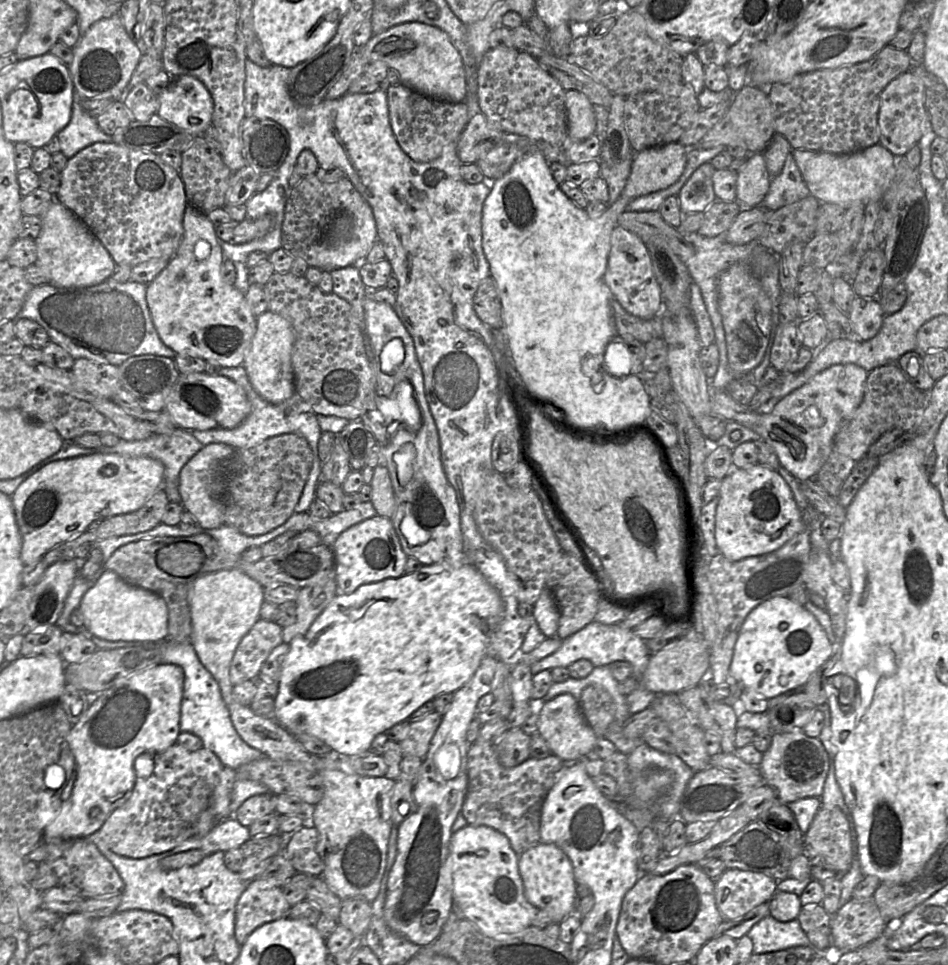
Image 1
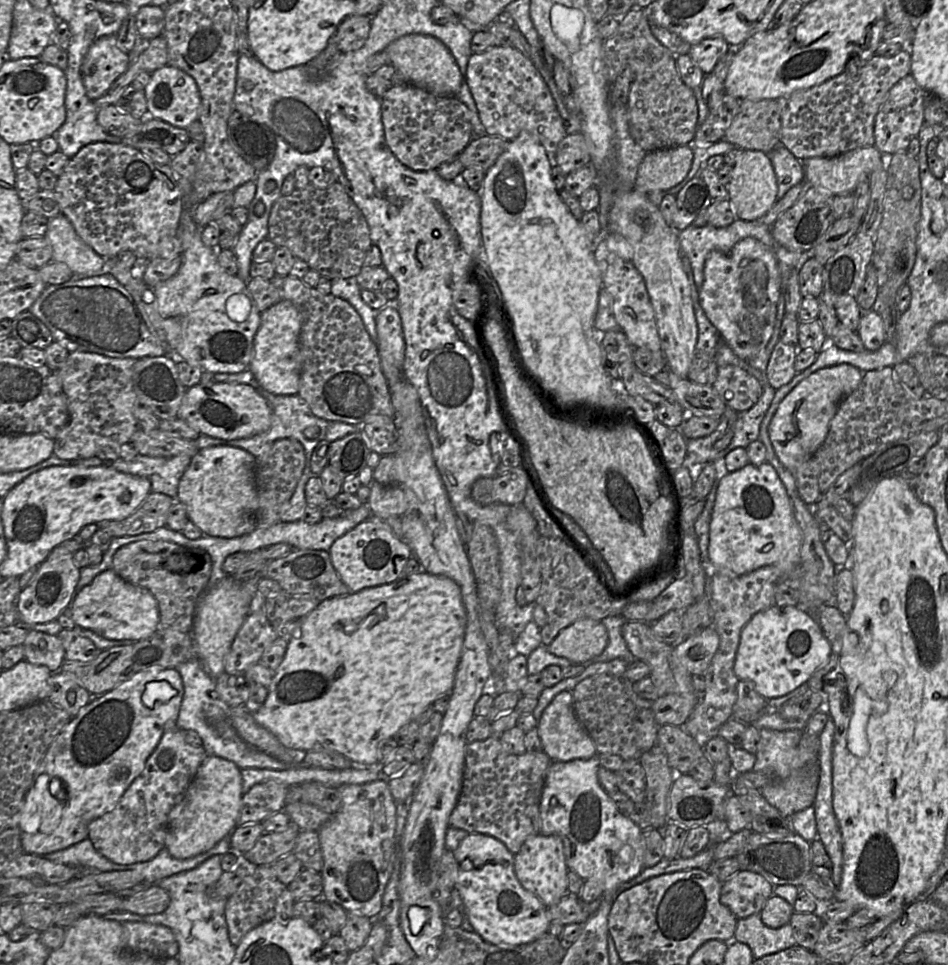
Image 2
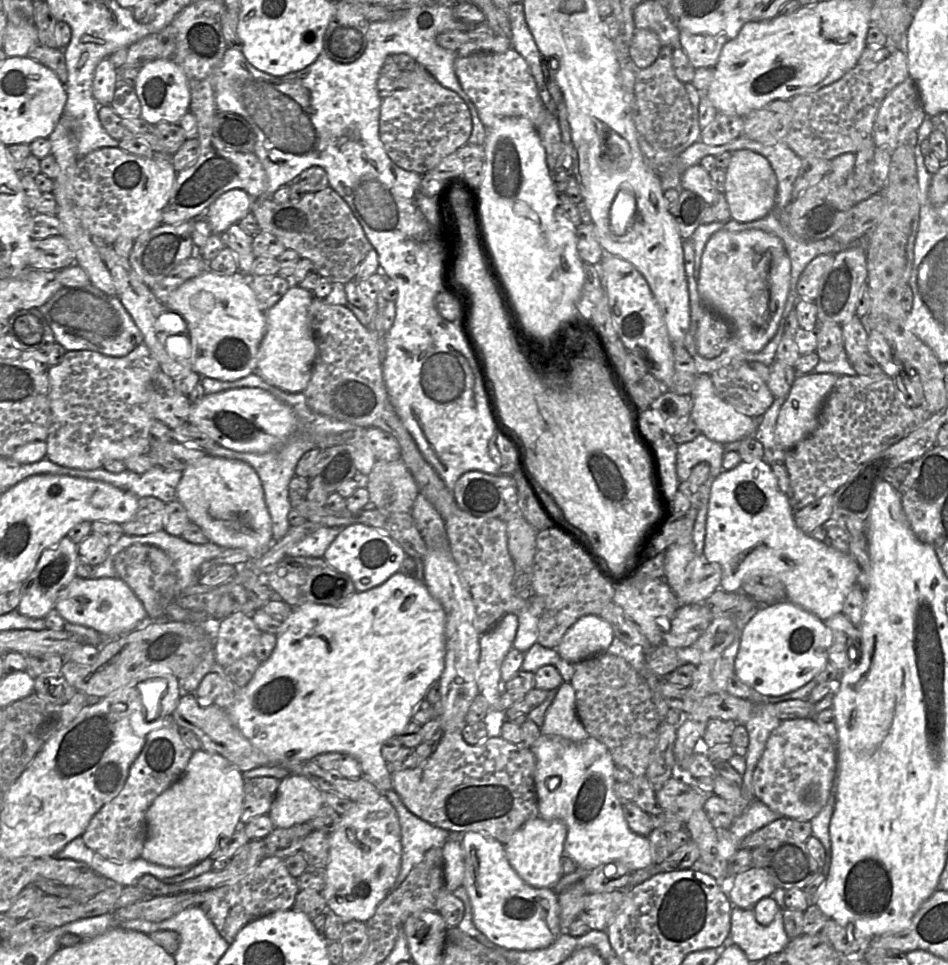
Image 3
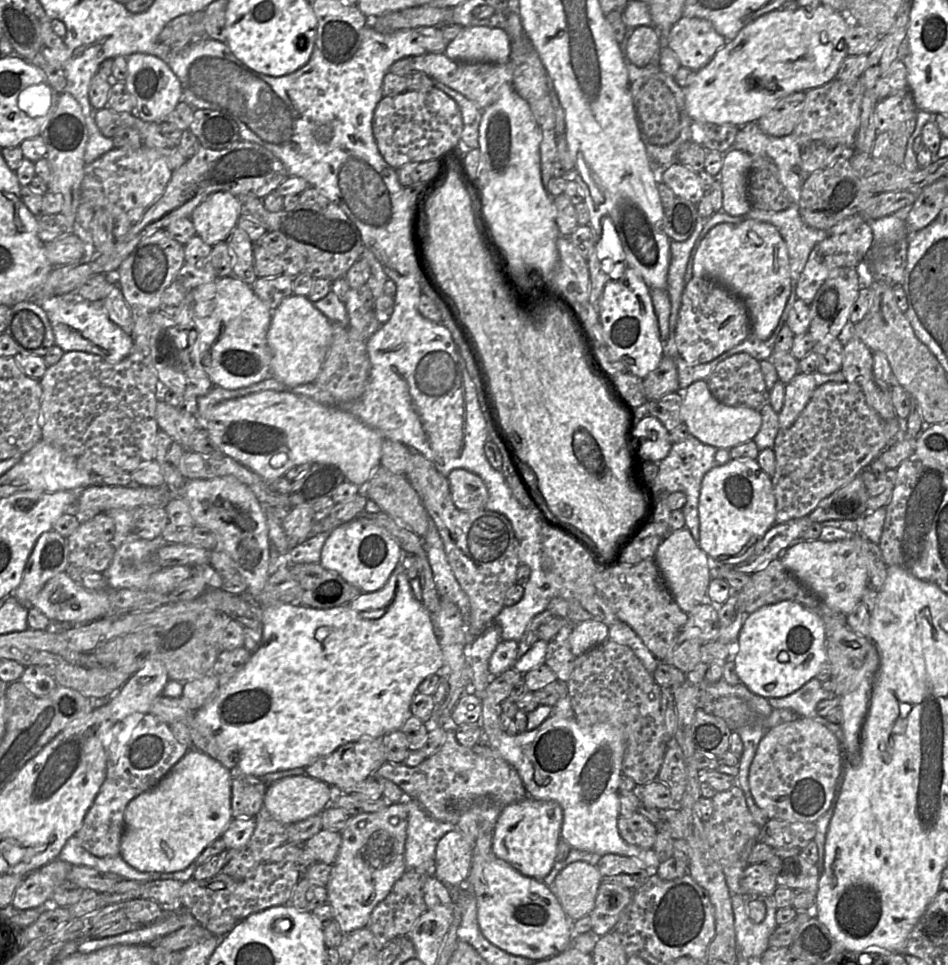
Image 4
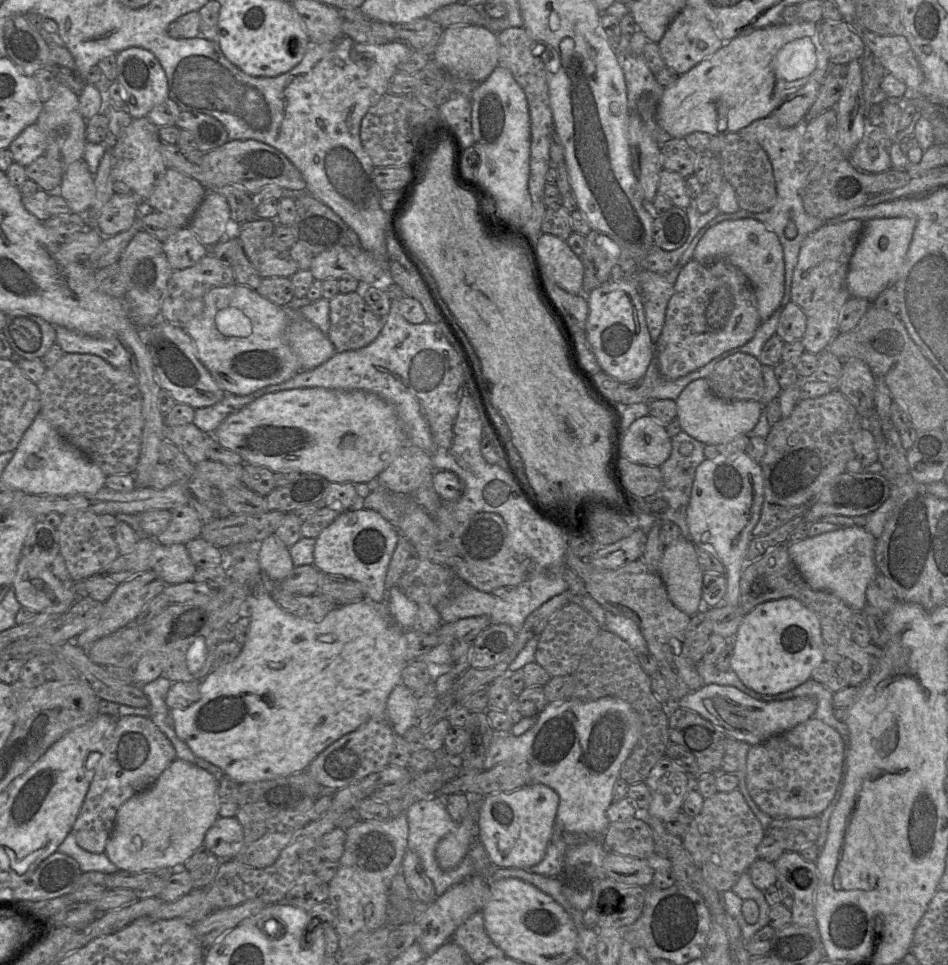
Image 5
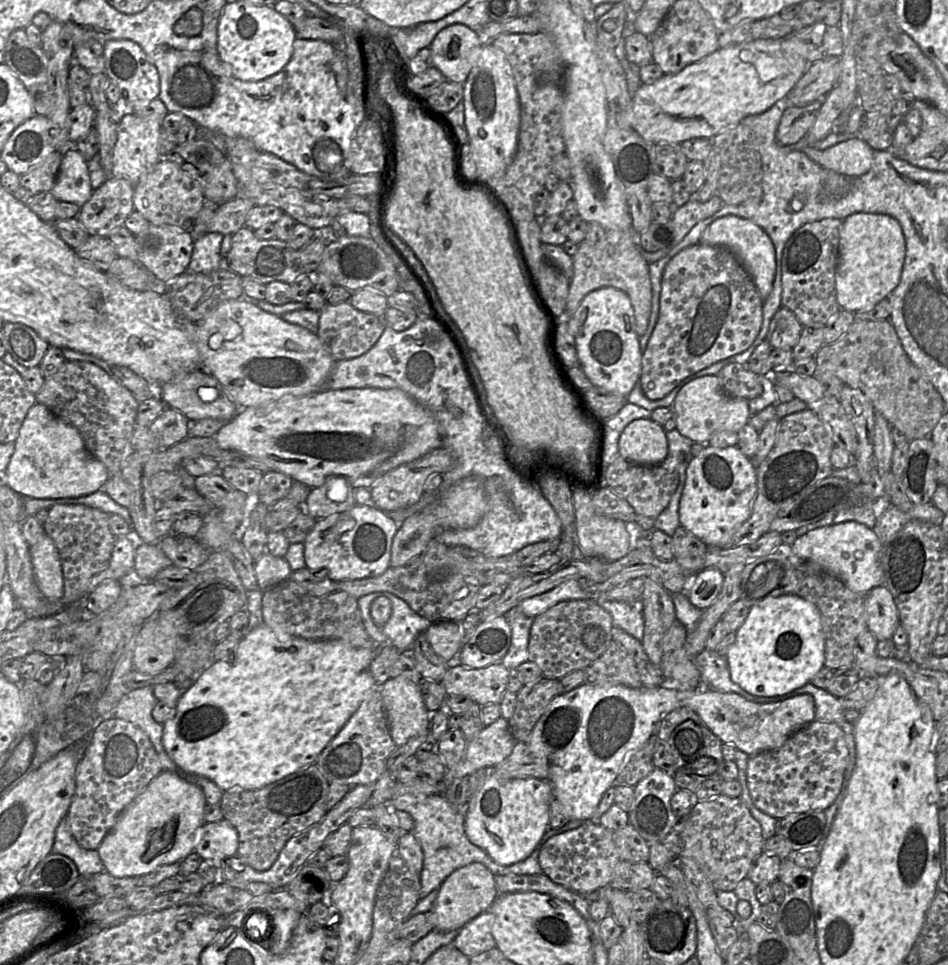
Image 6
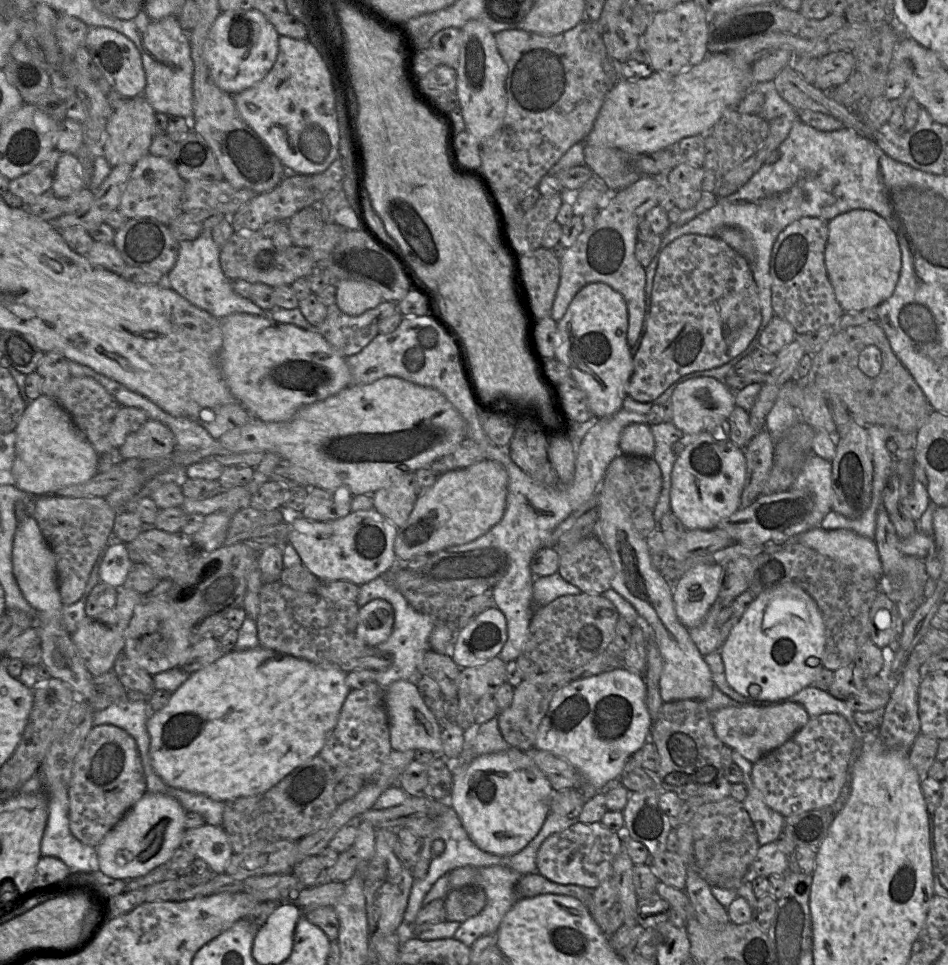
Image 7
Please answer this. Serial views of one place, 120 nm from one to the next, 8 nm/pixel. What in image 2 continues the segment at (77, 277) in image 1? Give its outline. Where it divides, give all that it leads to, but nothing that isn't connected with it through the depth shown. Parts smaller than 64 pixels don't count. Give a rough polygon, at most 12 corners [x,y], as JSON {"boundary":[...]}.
{"boundary":[[63,215],[44,235],[53,261],[75,276],[106,272],[107,259],[77,235]]}

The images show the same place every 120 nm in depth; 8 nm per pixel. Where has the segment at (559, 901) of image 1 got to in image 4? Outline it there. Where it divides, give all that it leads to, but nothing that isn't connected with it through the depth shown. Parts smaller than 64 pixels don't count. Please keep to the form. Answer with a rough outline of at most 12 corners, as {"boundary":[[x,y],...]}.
{"boundary":[[527,797],[506,806],[492,853],[542,881],[556,861],[563,811]]}

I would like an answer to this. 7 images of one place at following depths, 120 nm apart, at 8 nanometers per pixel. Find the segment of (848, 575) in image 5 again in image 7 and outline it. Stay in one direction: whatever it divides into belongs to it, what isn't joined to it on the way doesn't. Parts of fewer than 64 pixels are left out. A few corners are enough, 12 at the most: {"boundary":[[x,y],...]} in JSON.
{"boundary":[[815,527],[801,543],[879,581],[874,539],[850,530]]}

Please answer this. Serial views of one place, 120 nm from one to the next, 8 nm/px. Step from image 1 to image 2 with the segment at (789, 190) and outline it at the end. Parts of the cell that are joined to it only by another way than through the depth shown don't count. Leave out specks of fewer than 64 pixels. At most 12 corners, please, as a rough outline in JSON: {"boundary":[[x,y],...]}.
{"boundary":[[783,145],[768,153],[777,198],[805,180],[802,162]]}

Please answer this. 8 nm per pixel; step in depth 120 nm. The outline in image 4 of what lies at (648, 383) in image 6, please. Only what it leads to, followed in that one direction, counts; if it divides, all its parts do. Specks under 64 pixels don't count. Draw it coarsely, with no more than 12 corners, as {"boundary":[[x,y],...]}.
{"boundary":[[716,281],[685,285],[675,342],[689,364],[751,335],[744,303]]}

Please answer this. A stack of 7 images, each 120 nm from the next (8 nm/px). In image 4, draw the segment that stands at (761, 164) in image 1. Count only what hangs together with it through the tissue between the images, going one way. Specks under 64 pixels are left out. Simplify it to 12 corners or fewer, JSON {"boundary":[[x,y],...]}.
{"boundary":[[735,149],[723,154],[721,211],[752,209],[747,180],[753,158]]}

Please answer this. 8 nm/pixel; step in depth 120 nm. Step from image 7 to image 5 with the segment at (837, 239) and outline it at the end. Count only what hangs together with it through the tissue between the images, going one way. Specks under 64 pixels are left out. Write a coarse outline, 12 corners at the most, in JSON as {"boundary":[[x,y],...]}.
{"boundary":[[916,220],[864,222],[846,276],[874,301],[901,275]]}

